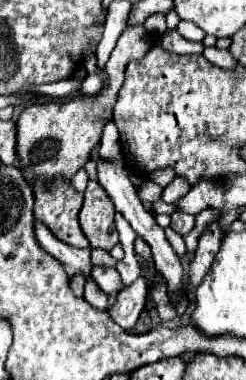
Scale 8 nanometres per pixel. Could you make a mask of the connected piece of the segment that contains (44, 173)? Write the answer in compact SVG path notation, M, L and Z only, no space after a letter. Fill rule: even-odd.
M128 26L118 38L118 44L110 54L110 60L106 62L108 82L102 86L98 94L94 96L78 94L66 102L32 104L20 114L16 122L18 126L18 150L16 152L22 162L22 172L26 178L28 178L28 172L40 178L46 178L44 182L52 182L54 176L72 178L72 174L76 174L76 170L82 168L90 160L92 150L100 144L104 124L112 120L112 108L116 104L118 90L124 82L124 70L128 62L144 56L148 48L150 48L150 40L146 36L146 42L144 42L144 28Z

